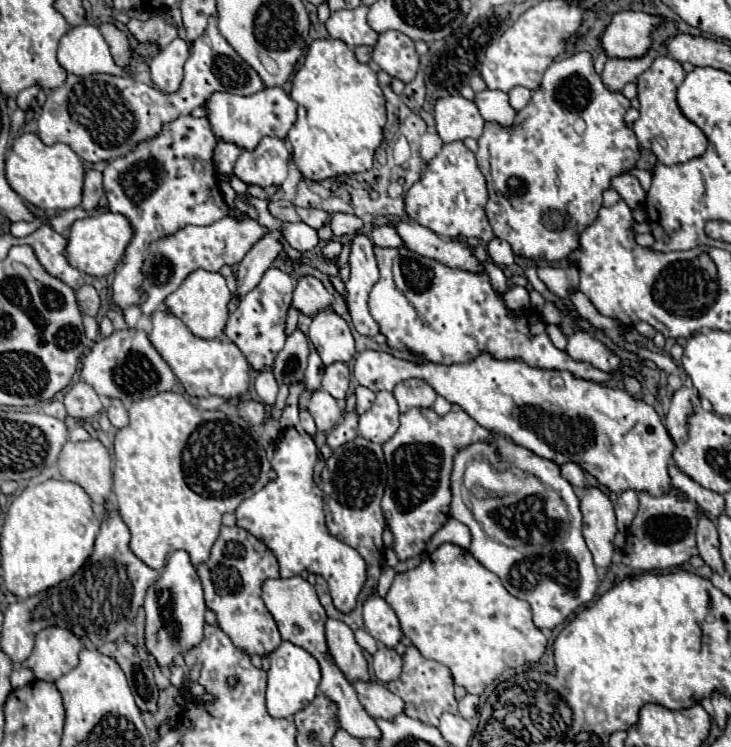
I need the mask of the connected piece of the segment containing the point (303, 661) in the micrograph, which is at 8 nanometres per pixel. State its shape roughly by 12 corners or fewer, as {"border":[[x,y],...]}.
{"border":[[282,642],[270,652],[268,714],[294,716],[316,698],[318,662]]}

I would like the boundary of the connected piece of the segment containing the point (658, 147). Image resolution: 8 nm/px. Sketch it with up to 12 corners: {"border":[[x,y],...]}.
{"border":[[658,56],[638,76],[634,132],[662,164],[706,152],[676,90],[680,62]]}

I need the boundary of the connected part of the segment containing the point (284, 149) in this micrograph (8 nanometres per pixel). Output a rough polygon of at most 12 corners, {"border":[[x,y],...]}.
{"border":[[280,138],[242,150],[234,174],[256,186],[280,186],[290,150]]}

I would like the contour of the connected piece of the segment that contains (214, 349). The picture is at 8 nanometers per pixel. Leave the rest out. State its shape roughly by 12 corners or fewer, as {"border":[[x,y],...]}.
{"border":[[168,310],[148,338],[190,396],[244,398],[250,364]]}

